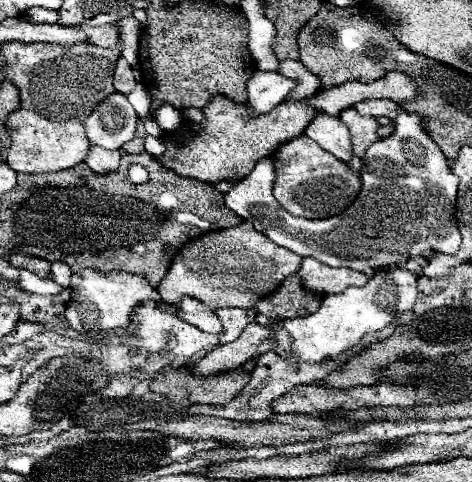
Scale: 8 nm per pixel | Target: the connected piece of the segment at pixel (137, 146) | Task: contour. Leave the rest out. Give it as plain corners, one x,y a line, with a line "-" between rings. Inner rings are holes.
138,126
136,128
136,136
124,146
124,152
128,152
128,154
144,152
144,138
146,138
146,130
144,130
144,126

